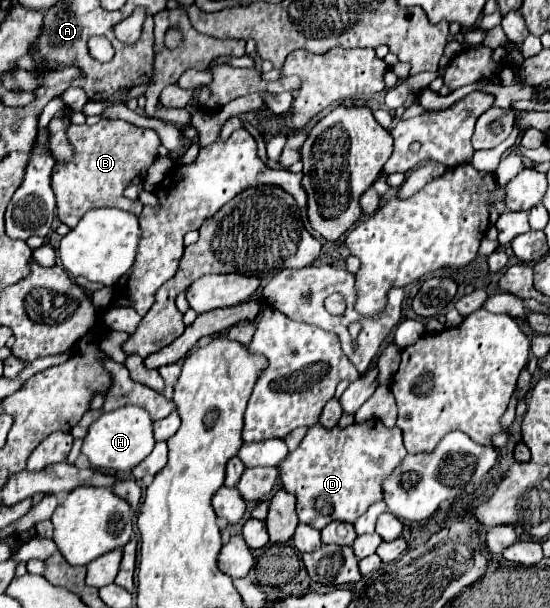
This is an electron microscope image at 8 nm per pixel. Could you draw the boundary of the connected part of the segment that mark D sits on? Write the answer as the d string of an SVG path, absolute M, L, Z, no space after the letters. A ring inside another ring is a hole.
M378 419L352 423L346 429L324 429L320 425L314 425L308 429L300 447L296 451L290 451L286 461L280 463L282 487L296 495L296 513L302 523L314 525L316 529L324 529L332 521L354 523L374 501L382 499L382 481L390 477L390 473L402 463L406 455L408 453L402 443L402 429L386 427Z

